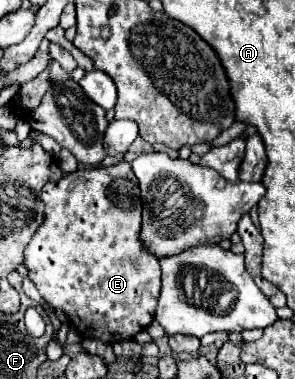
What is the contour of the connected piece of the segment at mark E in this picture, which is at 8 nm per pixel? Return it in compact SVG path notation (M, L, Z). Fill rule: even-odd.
M118 162L108 168L86 168L64 174L56 184L48 182L42 188L46 216L36 236L24 250L24 266L42 298L54 308L62 308L84 338L98 338L106 344L134 338L154 320L156 300L160 296L160 264L148 254L138 240L140 232L140 188L128 162Z

